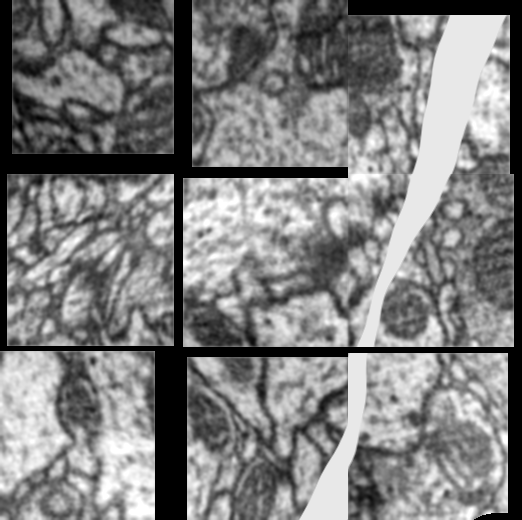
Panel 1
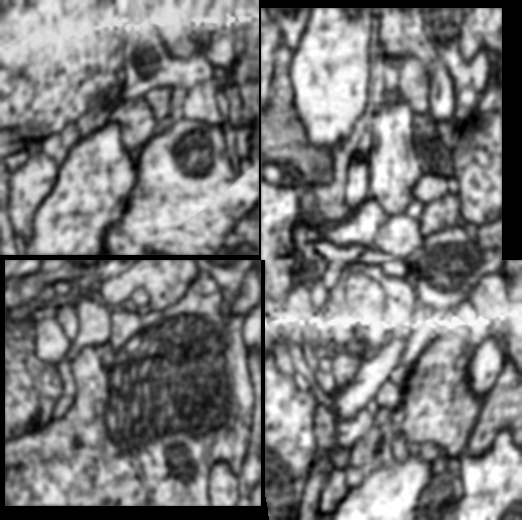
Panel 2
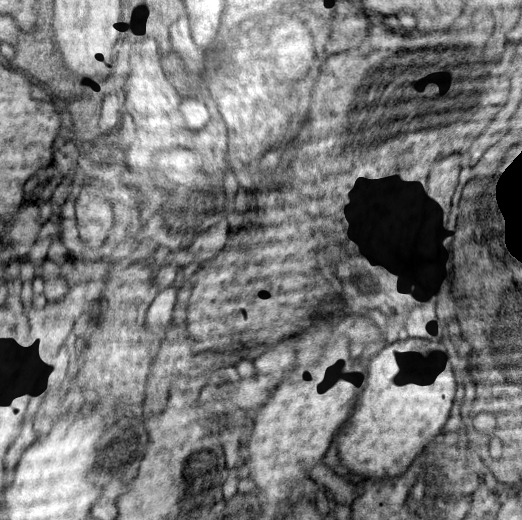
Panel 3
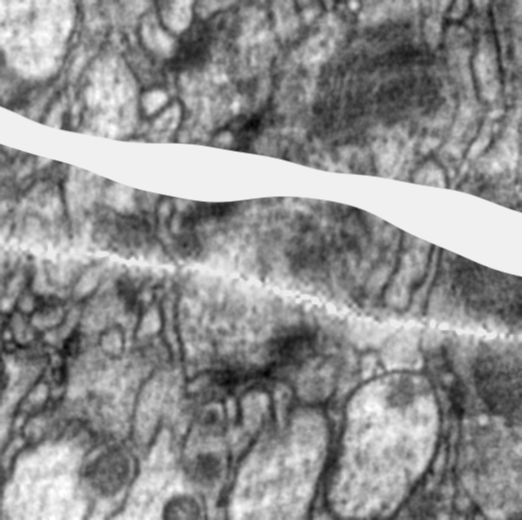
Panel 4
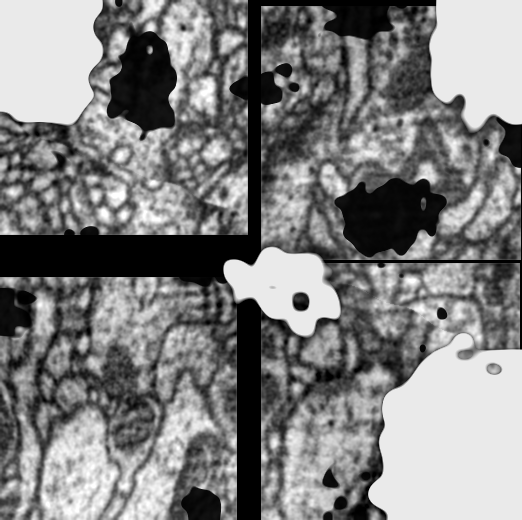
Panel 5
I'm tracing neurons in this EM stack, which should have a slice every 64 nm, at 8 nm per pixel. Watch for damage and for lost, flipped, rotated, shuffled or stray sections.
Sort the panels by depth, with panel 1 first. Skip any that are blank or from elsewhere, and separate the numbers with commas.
1, 2, 3, 4, 5

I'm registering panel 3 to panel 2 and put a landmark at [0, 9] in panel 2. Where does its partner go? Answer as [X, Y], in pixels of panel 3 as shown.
[240, 227]

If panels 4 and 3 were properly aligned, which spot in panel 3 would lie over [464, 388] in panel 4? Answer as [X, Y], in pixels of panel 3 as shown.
[480, 359]

